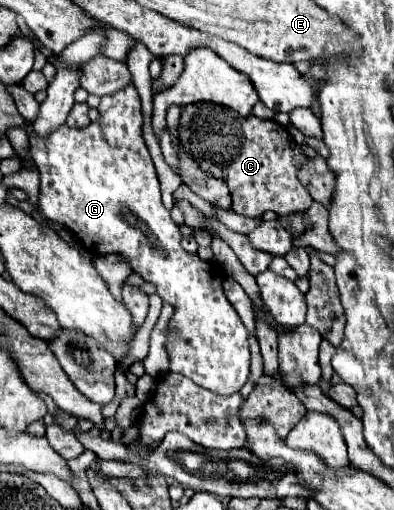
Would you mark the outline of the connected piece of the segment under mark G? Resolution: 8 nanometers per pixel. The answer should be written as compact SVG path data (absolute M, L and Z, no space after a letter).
M126 87L116 95L102 97L98 113L100 117L88 127L68 129L68 125L62 125L46 139L38 139L36 135L32 135L32 161L36 163L42 179L38 207L46 219L68 227L80 239L86 251L96 255L124 257L130 263L132 271L138 273L146 283L152 283L158 297L174 307L174 315L168 321L166 337L170 371L180 373L192 379L196 385L218 395L238 393L240 387L248 381L250 373L248 331L236 309L224 295L222 269L218 265L216 269L212 269L210 263L202 261L196 253L184 251L180 245L180 227L172 221L170 211L162 203L154 163L142 137L144 115L136 87Z

